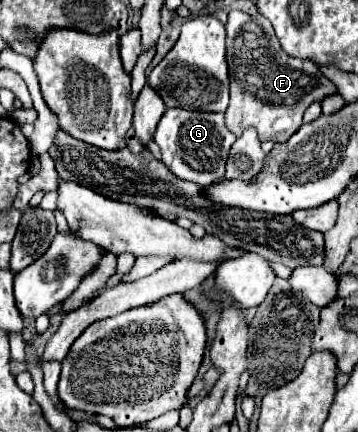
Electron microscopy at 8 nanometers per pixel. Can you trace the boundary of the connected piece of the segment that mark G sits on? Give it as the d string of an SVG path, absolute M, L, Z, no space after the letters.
M171 107L171 109L165 109L153 139L161 147L163 163L177 177L207 187L213 181L223 179L225 161L237 137L227 129L223 113L199 113L199 111Z

